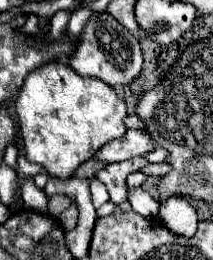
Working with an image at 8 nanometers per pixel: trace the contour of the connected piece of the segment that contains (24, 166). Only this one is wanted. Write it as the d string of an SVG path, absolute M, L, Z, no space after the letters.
M20 152L20 156L18 156L18 176L28 178L28 176L36 176L40 172L46 172L46 170L38 168L38 164L30 164L28 160L24 160L24 152Z

